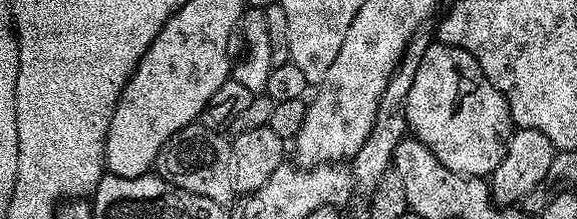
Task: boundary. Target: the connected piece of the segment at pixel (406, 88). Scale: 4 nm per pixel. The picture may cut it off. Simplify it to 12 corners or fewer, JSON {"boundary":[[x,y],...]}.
{"boundary":[[415,33],[352,160],[357,194],[368,197],[407,138],[406,102],[432,35]]}

